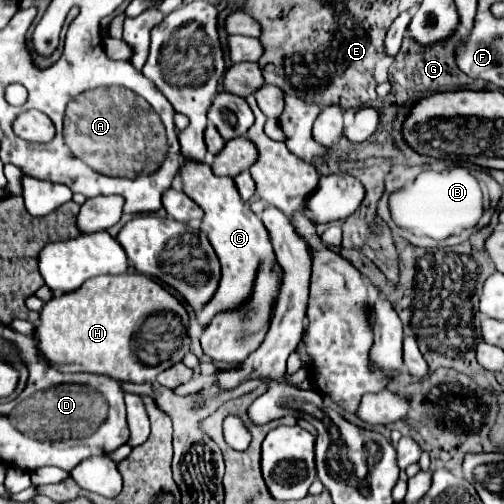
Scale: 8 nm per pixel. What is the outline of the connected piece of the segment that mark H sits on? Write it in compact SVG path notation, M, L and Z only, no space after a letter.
M140 272L118 276L96 276L82 284L82 288L54 296L40 312L42 324L36 328L38 348L64 372L94 372L110 376L118 382L150 382L168 366L174 366L190 350L188 312L184 304L172 296L162 284Z

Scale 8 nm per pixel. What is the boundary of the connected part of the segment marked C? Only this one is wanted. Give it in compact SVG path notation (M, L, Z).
M182 160L180 176L182 176L184 194L188 194L204 210L204 220L200 230L208 236L222 266L222 278L216 294L198 312L198 320L204 326L208 326L214 314L222 310L234 310L238 304L248 300L248 294L252 292L252 278L256 274L256 266L260 266L264 258L272 258L274 252L272 252L268 230L262 226L262 220L242 202L234 178L214 176L210 164L196 162L196 160Z

